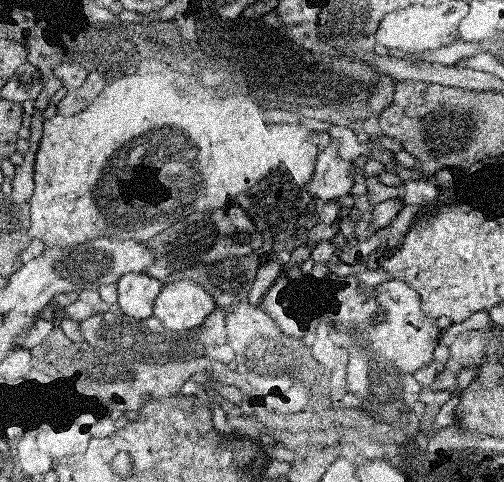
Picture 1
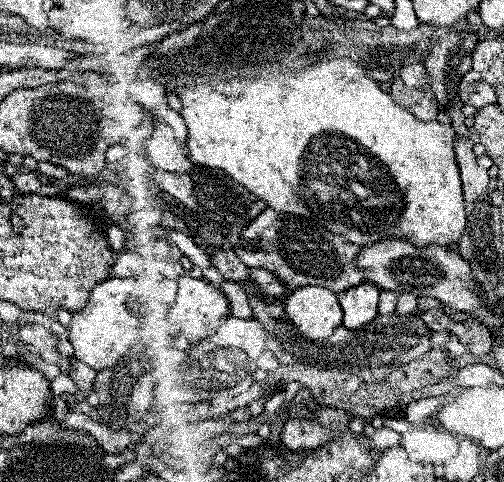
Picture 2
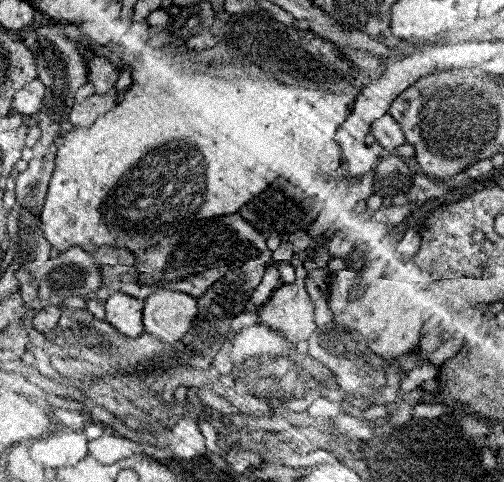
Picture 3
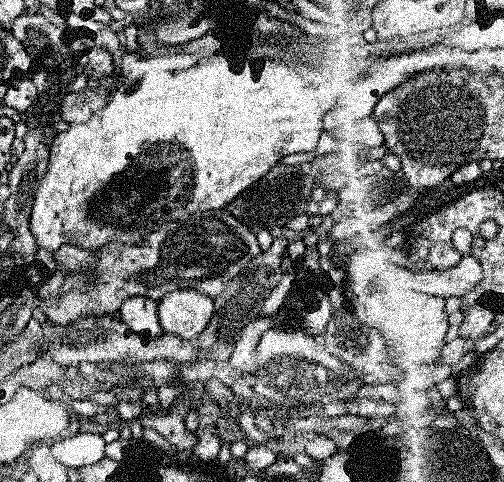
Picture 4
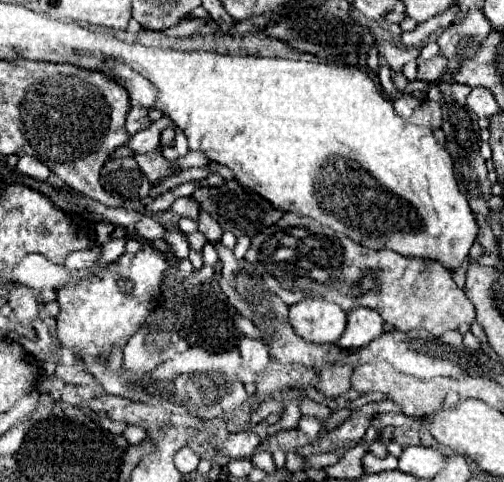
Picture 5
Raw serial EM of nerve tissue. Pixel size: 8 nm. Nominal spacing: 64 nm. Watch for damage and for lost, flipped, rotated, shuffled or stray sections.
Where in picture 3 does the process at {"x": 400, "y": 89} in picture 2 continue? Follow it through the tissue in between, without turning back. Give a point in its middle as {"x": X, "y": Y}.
{"x": 83, "y": 114}

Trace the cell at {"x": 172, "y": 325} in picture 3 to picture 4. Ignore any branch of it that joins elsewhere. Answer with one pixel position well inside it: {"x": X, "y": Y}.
{"x": 183, "y": 313}

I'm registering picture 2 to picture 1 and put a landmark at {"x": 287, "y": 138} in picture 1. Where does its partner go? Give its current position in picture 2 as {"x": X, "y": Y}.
{"x": 220, "y": 114}

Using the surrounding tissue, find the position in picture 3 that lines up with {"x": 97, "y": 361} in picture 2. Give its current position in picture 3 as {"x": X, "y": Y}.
{"x": 391, "y": 347}

